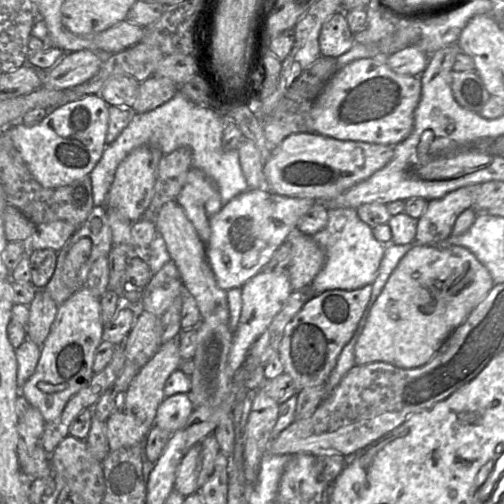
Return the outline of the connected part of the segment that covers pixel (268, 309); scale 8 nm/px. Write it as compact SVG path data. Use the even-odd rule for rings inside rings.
M260 271L241 287L241 315L237 328L232 333L232 344L227 360L230 367L230 378L242 366L250 346L270 325L292 291L293 289L286 271L281 273Z

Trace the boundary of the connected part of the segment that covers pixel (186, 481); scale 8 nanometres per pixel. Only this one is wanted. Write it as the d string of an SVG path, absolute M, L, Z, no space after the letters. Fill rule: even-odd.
M209 434L193 445L182 458L173 489L184 497L196 493L211 476L220 446L214 434Z

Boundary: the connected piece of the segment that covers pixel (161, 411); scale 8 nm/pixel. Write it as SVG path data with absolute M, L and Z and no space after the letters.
M186 393L165 397L159 405L154 425L174 433L181 428L193 411L193 404Z

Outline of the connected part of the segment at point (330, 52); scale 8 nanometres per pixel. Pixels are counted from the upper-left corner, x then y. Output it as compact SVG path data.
M338 11L322 26L319 47L322 56L337 58L351 49L354 34L351 32L346 15Z

